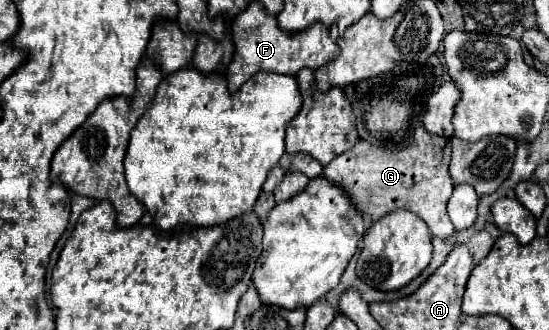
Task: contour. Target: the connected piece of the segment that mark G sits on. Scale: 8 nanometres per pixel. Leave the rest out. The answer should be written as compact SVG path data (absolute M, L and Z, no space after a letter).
M420 127L416 129L416 137L408 147L388 149L384 145L372 145L360 139L350 151L328 163L322 171L322 177L338 185L362 217L368 219L370 215L372 223L394 209L406 209L416 213L428 225L434 237L448 239L456 233L446 213L446 205L454 189L448 175L450 155L450 137L432 135Z

